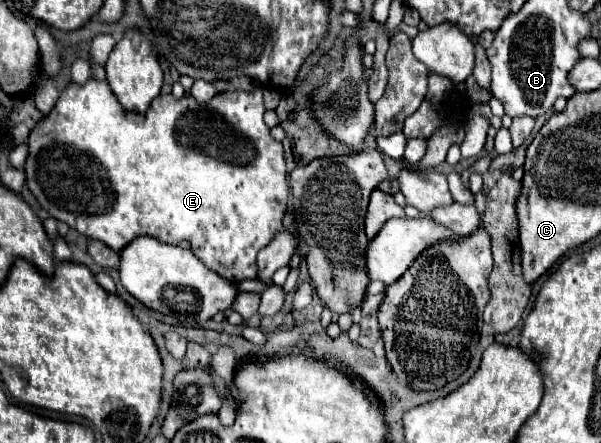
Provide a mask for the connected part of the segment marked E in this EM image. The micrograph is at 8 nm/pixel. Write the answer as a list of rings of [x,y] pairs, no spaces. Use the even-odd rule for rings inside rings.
[[[90,78],[84,84],[70,82],[68,88],[60,94],[56,106],[52,112],[32,130],[28,144],[30,144],[30,154],[26,160],[26,184],[30,192],[36,196],[38,204],[48,210],[48,214],[60,222],[66,222],[70,228],[78,230],[82,236],[100,240],[112,250],[122,250],[126,248],[134,238],[138,236],[152,236],[160,242],[166,244],[178,244],[180,240],[188,240],[192,252],[216,274],[222,278],[228,278],[230,282],[242,282],[242,280],[252,280],[258,276],[258,264],[256,264],[256,254],[270,242],[270,238],[280,230],[282,226],[282,216],[286,212],[286,202],[288,202],[288,180],[286,180],[286,166],[284,166],[284,152],[282,144],[270,136],[270,128],[264,124],[264,104],[262,104],[262,88],[256,88],[252,92],[220,92],[218,98],[212,98],[210,102],[194,102],[192,96],[184,96],[176,100],[172,94],[160,94],[152,100],[148,112],[138,114],[138,112],[128,112],[124,110],[112,88],[108,86],[106,80],[96,80]]]

